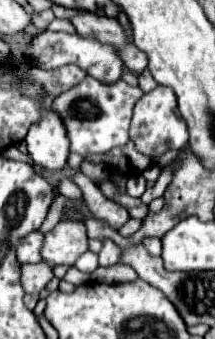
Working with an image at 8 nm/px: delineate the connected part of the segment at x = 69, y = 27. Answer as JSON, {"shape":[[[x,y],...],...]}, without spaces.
{"shape":[[[55,18],[50,25],[48,26],[48,30],[55,32],[64,32],[73,34],[76,33],[76,30],[72,23],[67,19],[58,19]]]}

